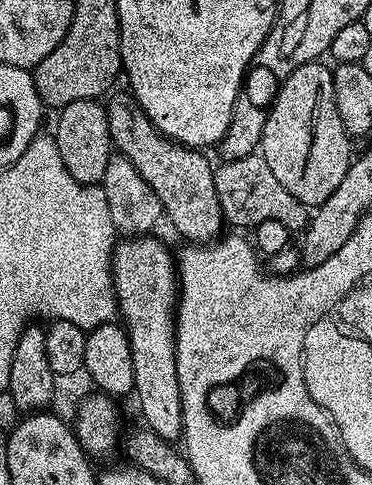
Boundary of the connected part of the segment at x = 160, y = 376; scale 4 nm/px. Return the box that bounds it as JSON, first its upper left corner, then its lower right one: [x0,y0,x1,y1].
[111,234,183,442]

